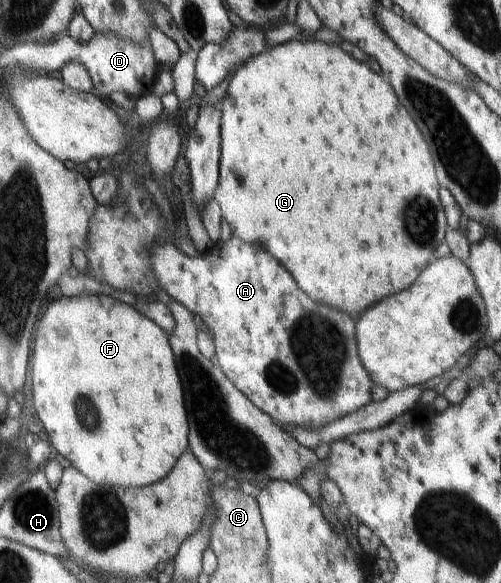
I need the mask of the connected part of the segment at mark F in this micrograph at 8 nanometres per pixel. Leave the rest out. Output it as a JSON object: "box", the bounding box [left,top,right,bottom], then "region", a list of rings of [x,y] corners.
{"box":[31,295,188,488],"region":[[[109,295],[63,296],[50,303],[36,323],[31,385],[33,403],[51,446],[91,481],[139,488],[165,479],[188,445],[183,387],[169,337],[134,306]]]}

